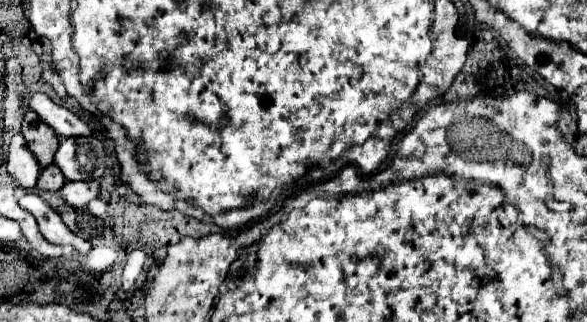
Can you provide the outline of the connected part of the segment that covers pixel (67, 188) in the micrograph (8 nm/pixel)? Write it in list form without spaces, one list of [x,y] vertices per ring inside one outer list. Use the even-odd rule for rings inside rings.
[[[86,181],[86,183],[64,183],[60,189],[62,199],[72,207],[86,207],[96,195],[98,195],[98,181]]]

